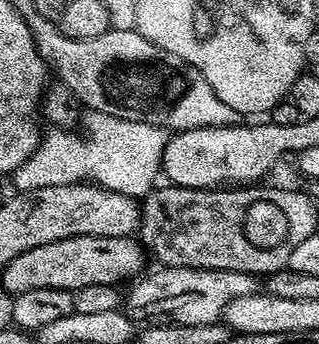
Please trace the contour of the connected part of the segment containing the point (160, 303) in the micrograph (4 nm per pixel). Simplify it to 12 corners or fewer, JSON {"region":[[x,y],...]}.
{"region":[[182,265],[130,284],[125,311],[147,325],[209,325],[256,276]]}

